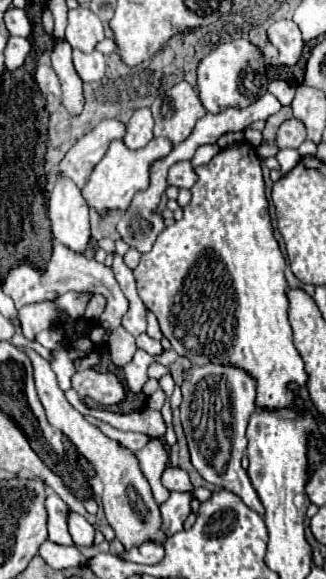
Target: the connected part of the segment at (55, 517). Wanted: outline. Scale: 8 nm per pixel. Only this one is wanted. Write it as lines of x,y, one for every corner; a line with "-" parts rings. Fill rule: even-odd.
51,494
45,500
45,508
47,508
47,532
49,532
49,540
55,544
65,544
65,546
73,546
71,542
71,534
67,530
67,504
57,496

